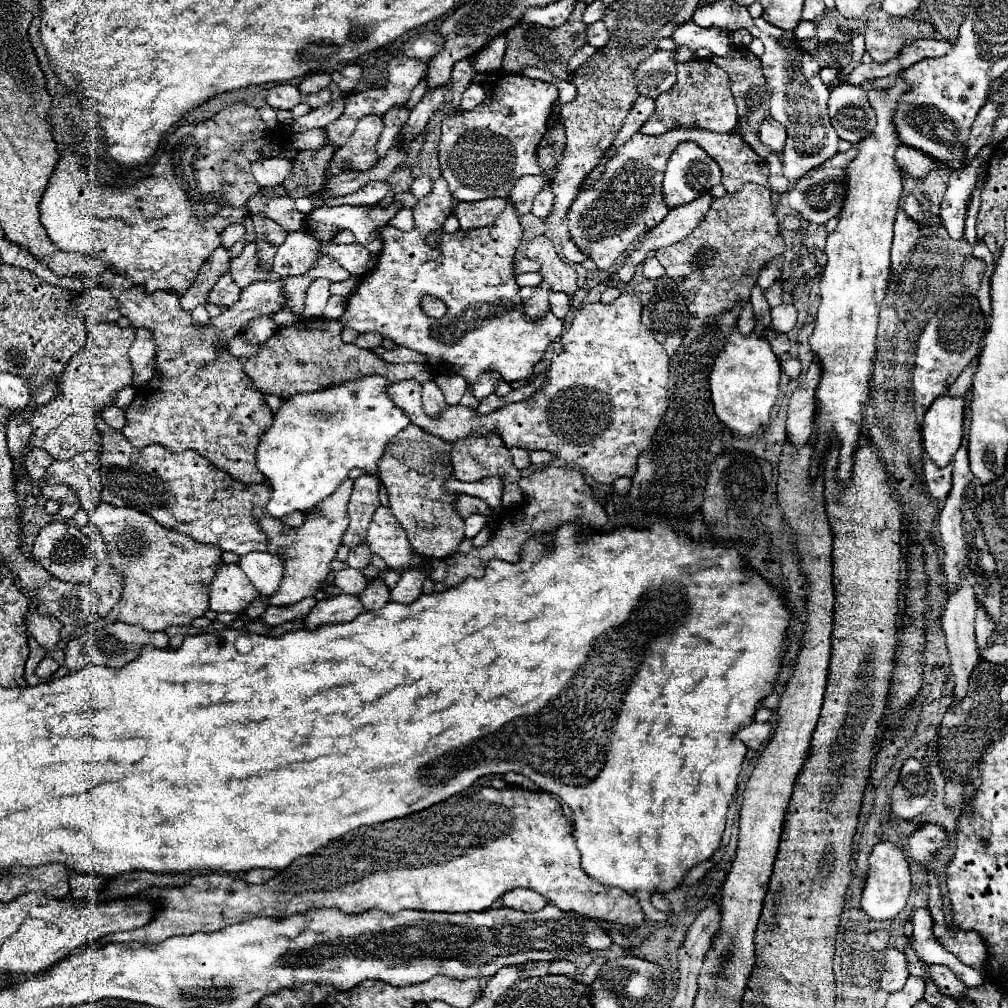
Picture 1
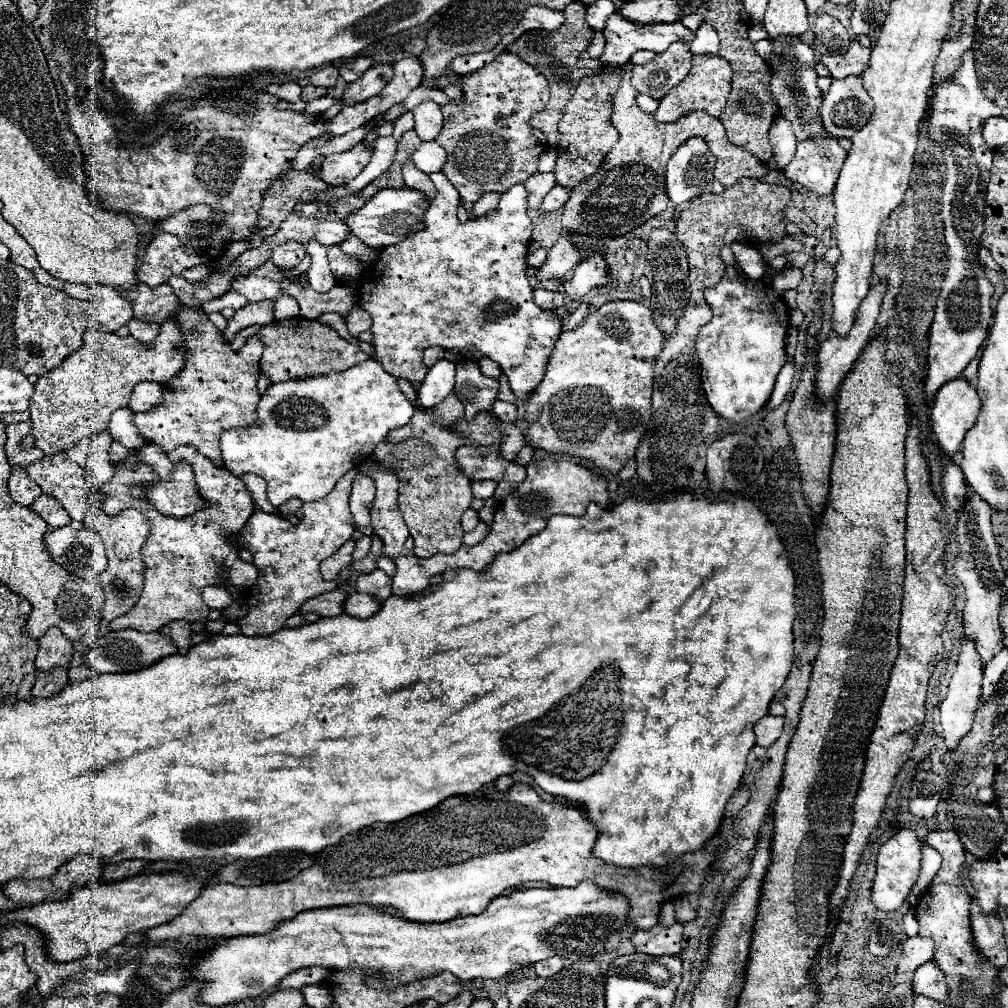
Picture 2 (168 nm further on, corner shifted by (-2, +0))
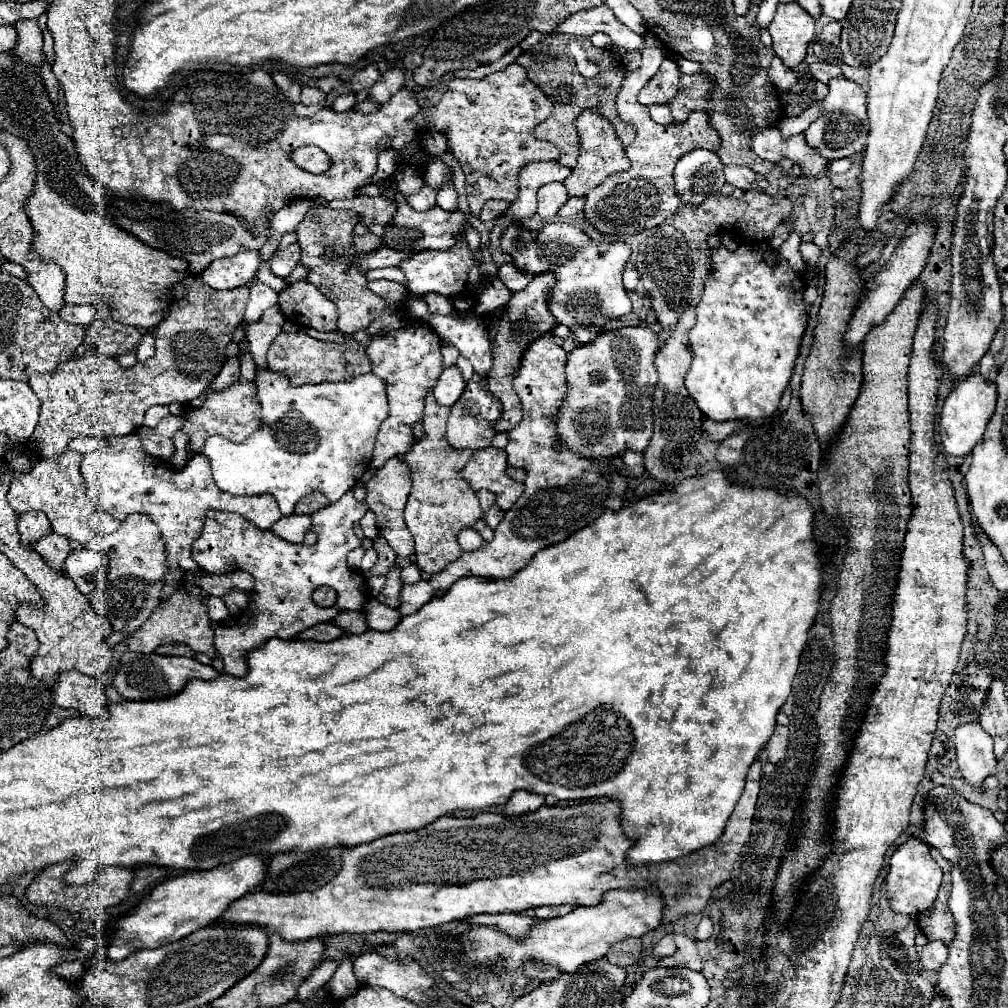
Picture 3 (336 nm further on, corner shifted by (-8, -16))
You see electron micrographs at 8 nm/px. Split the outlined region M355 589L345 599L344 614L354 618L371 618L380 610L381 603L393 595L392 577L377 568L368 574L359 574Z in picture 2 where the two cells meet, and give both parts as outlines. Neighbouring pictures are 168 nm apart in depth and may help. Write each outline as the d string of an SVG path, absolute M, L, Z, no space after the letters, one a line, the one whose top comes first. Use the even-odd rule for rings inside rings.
M377 568L368 574L359 574L357 581L355 581L355 589L357 592L375 596L378 602L383 603L393 595L392 577Z
M355 591L345 599L344 614L354 618L371 618L380 610L380 606L375 596Z

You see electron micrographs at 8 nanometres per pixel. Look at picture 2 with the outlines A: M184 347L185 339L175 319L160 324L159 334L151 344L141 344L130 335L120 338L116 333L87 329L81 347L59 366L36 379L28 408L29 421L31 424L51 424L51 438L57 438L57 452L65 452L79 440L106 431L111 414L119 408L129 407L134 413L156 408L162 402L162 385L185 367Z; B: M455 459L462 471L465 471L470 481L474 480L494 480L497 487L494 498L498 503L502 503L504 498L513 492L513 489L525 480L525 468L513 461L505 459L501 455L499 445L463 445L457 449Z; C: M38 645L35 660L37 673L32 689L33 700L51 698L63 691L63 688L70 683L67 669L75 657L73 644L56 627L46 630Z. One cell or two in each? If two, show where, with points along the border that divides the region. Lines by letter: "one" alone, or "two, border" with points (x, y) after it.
A: two, border (161, 385), (149, 380), (139, 382), (132, 390), (128, 406)
B: one
C: two, border (66, 669), (55, 667), (49, 671), (39, 670), (37, 672)

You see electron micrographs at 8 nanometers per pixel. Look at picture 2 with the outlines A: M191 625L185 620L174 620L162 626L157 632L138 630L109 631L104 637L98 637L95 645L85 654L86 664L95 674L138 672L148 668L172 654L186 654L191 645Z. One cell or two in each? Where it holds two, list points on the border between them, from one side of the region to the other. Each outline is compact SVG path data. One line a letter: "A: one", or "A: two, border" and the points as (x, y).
A: two, border (159, 631), (172, 641), (178, 652)

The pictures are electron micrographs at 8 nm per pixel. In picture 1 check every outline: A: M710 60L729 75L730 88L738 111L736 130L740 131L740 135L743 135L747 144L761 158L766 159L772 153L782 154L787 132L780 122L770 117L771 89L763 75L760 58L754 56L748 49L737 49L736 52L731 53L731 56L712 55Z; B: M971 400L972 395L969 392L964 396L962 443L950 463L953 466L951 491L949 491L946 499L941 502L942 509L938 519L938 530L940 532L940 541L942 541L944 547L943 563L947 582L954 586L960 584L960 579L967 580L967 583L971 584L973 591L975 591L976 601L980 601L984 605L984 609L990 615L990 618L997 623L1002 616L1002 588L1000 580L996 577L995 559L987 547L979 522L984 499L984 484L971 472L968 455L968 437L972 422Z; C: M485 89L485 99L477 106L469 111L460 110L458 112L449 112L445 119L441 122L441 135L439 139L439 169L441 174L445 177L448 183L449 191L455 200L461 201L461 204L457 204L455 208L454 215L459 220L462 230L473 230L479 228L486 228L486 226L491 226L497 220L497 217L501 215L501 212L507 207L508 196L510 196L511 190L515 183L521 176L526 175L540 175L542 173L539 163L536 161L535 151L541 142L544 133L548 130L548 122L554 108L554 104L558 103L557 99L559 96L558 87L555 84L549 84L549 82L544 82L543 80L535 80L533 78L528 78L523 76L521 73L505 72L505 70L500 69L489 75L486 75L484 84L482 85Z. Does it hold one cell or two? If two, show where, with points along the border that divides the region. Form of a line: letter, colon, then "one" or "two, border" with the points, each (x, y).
A: two, border (769, 117), (759, 126), (758, 137), (772, 152)
B: one
C: two, border (507, 199), (496, 196), (476, 201), (461, 201)

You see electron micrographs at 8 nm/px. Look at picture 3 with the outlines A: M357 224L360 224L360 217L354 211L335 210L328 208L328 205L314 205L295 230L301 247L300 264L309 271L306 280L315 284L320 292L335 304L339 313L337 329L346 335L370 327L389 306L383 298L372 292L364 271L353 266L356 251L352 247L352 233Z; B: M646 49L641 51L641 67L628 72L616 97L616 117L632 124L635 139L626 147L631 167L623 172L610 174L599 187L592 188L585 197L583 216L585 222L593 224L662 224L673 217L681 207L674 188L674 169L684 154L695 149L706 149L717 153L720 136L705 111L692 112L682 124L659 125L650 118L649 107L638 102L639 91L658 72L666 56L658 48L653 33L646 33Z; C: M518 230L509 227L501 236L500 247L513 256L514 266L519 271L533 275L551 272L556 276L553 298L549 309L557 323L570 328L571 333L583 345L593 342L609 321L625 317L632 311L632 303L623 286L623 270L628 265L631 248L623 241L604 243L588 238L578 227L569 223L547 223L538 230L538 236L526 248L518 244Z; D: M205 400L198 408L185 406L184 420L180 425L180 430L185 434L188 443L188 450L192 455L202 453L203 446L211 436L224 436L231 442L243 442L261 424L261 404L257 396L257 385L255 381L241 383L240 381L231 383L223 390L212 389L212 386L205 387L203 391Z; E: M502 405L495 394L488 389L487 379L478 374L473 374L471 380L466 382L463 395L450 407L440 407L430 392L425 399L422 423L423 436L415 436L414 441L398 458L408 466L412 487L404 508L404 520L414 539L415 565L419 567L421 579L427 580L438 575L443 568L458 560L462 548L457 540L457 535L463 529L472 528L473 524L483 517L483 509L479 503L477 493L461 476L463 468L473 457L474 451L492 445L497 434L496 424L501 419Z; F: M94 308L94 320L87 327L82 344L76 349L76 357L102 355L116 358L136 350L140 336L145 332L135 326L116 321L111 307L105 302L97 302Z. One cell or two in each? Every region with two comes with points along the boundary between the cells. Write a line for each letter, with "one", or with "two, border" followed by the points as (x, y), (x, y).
A: one
B: one
C: one
D: one
E: two, border (450, 407), (446, 419), (445, 432), (448, 441), (457, 448), (469, 448), (473, 451)
F: one

